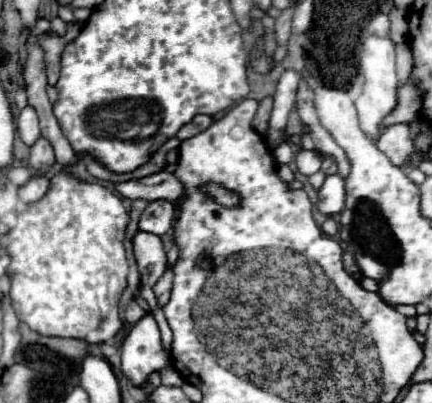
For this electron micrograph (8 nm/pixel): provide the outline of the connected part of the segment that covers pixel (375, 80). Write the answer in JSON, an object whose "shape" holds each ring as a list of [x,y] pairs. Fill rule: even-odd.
{"shape":[[[366,37],[364,43],[364,55],[360,59],[360,67],[362,67],[362,91],[358,95],[358,99],[354,101],[356,111],[358,111],[358,121],[360,121],[360,129],[370,137],[376,139],[382,129],[380,129],[380,121],[396,107],[396,85],[398,85],[398,77],[396,77],[396,53],[394,53],[394,43],[388,37]]]}

